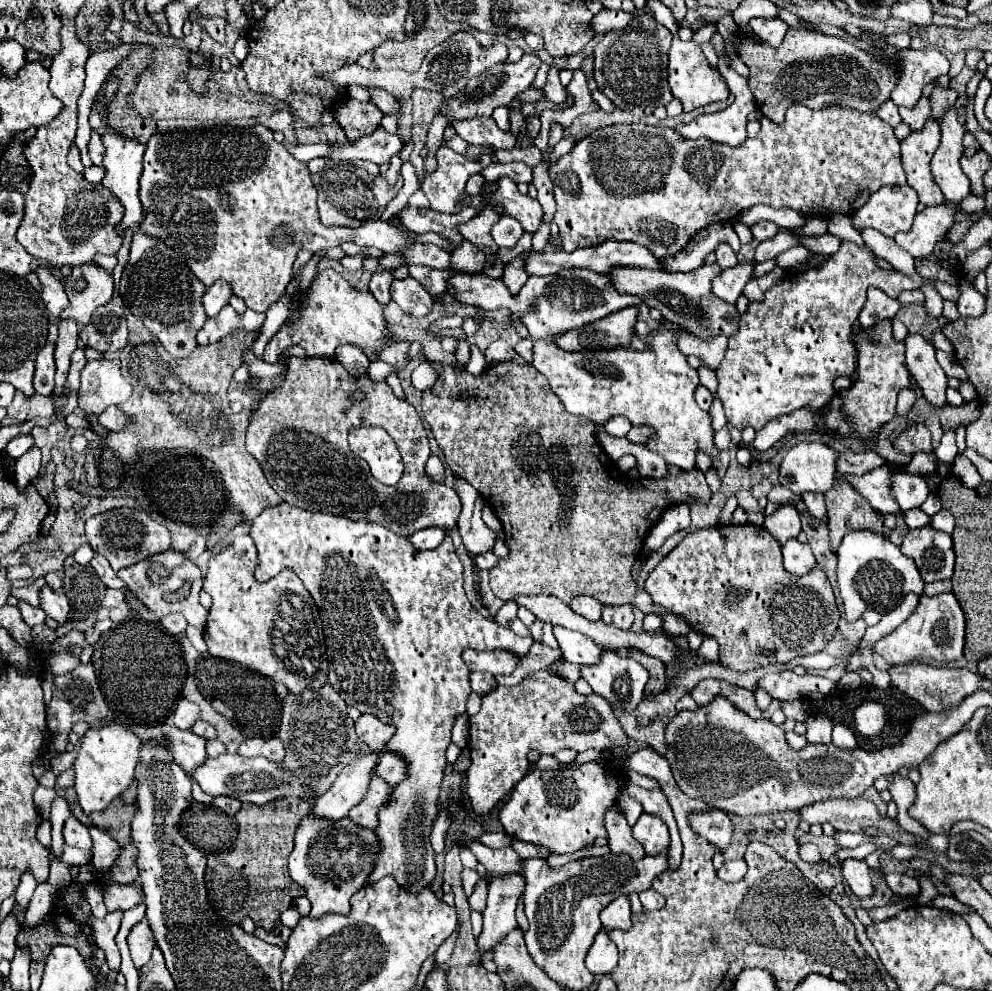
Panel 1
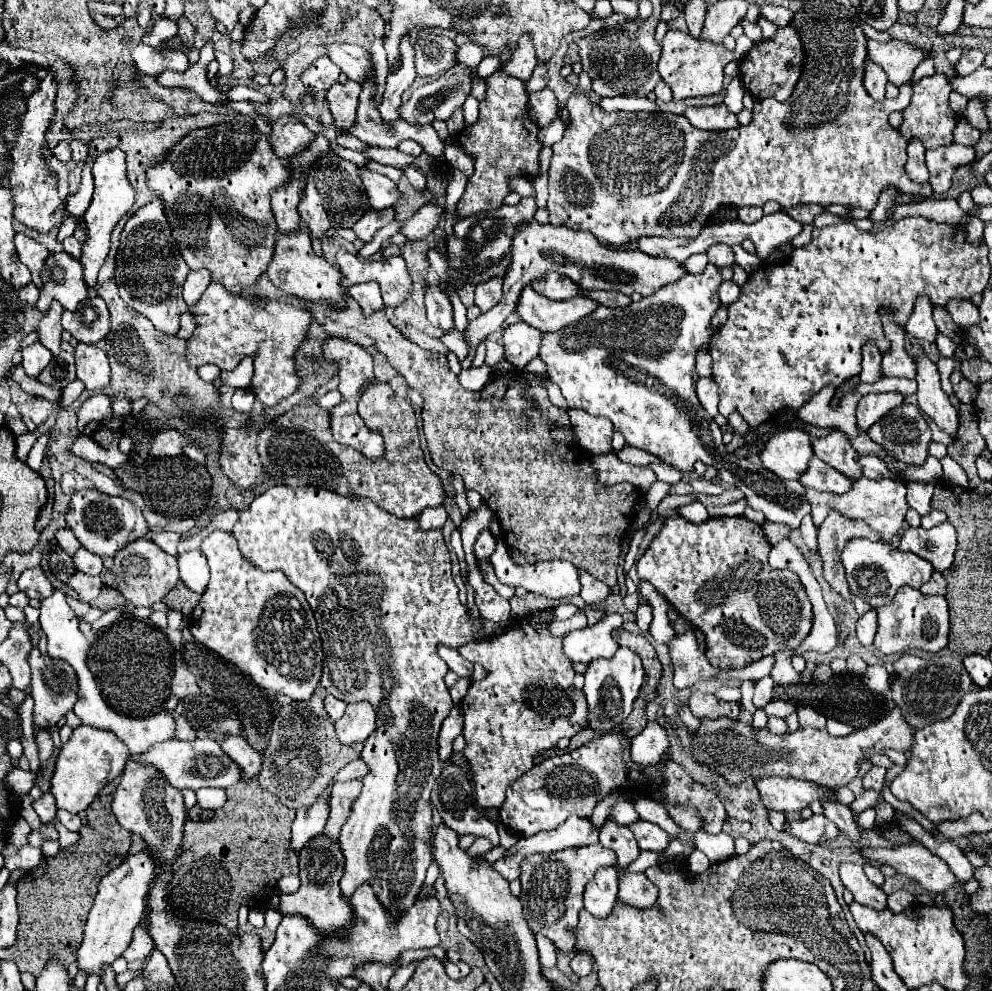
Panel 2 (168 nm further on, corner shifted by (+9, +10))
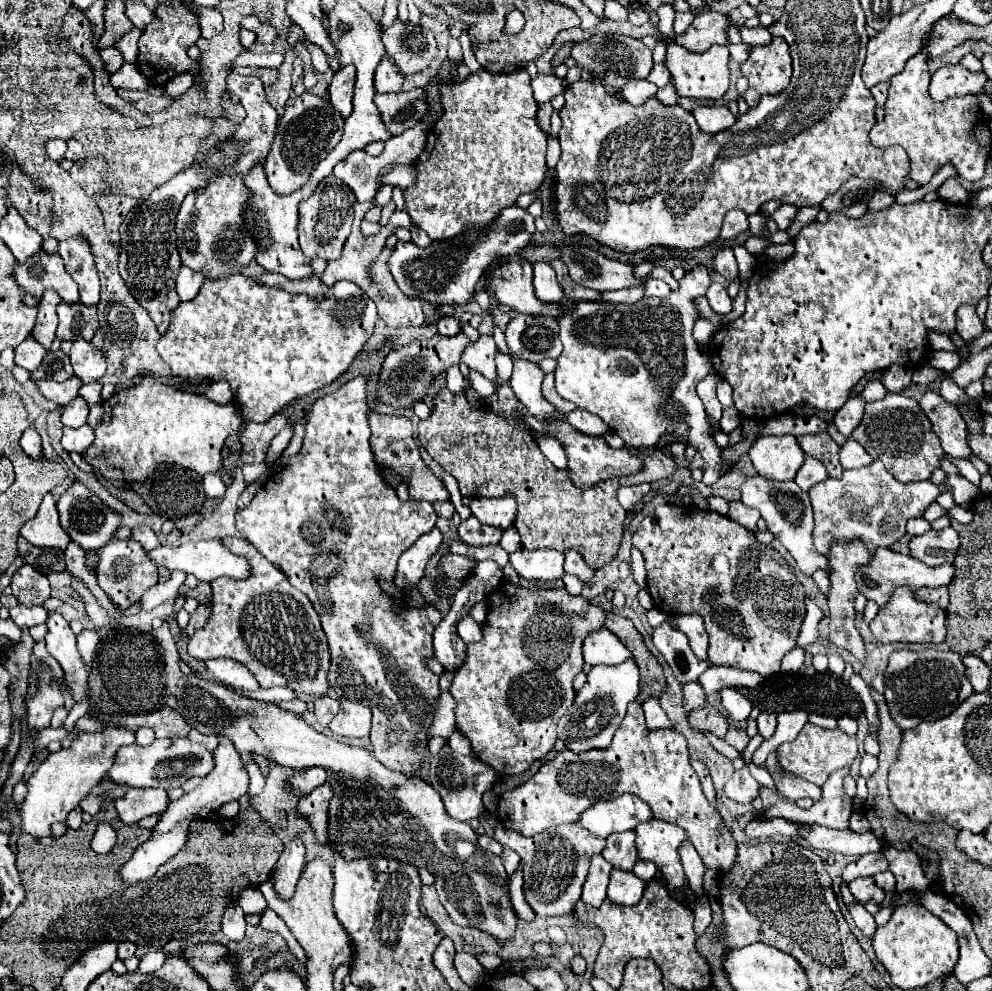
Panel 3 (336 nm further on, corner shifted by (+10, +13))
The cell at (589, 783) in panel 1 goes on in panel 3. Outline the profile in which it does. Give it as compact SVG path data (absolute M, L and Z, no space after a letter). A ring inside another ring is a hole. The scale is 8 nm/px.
M637 702L629 704L625 718L607 748L587 752L571 752L565 748L553 760L545 762L531 780L517 786L513 792L501 794L497 814L503 828L523 836L535 836L547 828L575 822L589 806L601 800L619 798L625 792L635 794L649 804L653 818L683 828L707 868L731 868L737 854L733 836L729 828L723 826L721 814L707 802L701 790L699 778L689 764L685 736L673 728L649 732ZM719 830L723 830L721 836L717 836Z

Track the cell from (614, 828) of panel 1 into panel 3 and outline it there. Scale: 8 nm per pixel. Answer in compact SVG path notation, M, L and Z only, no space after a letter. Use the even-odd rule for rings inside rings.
M623 832L623 834L611 834L607 838L607 846L603 848L603 858L611 862L619 870L633 870L635 862L639 860L637 848L635 848L635 832Z

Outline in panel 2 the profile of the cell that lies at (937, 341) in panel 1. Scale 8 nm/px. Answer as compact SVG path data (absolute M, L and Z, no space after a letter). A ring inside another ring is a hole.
M938 335L936 339L936 345L938 345L938 351L942 357L954 357L954 351L956 351L956 343L952 339L948 339L946 335Z

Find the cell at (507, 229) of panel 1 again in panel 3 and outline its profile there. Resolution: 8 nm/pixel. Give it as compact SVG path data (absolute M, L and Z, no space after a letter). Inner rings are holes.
M509 206L487 228L469 228L451 240L433 242L429 248L417 248L413 242L399 240L391 258L391 274L403 294L423 298L431 304L467 304L473 298L475 284L481 274L497 260L519 252L529 244L535 232L535 218L519 206Z

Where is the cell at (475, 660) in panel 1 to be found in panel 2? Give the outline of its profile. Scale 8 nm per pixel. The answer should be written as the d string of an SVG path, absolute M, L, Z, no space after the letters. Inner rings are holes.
M528 617L510 619L508 629L504 629L500 635L476 641L476 645L462 645L460 655L472 663L480 663L486 669L486 677L482 681L472 681L468 693L462 699L462 735L466 739L466 749L462 753L472 767L472 783L478 805L500 807L506 789L532 769L536 755L542 755L548 749L556 747L558 739L570 739L578 731L586 729L586 699L584 693L572 685L576 671L572 669L570 657L562 649L562 637L554 637L550 633L550 621L532 623Z

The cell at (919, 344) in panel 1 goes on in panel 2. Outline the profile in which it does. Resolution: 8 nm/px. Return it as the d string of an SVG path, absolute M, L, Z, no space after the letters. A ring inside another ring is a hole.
M906 333L906 347L912 357L918 359L918 407L924 415L928 415L944 433L952 439L958 435L958 411L950 403L950 397L940 389L938 367L924 355L918 339Z

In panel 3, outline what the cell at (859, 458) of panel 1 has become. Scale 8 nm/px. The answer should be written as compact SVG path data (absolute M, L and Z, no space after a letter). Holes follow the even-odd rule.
M825 432L807 434L807 436L801 436L797 440L799 440L799 446L803 448L805 454L815 456L817 460L821 460L825 464L831 478L843 474L843 468L839 464L839 446L829 434L825 434Z

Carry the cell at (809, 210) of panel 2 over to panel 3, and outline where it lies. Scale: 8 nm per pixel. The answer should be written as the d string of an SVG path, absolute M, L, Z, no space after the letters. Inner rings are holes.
M781 204L781 208L777 208L773 214L771 214L771 218L777 222L777 226L781 228L781 230L787 230L791 224L793 224L793 218L797 216L797 212L799 212L799 208L797 206L789 206L789 204Z

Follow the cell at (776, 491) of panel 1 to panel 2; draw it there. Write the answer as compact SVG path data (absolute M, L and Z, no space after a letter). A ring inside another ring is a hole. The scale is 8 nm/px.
M708 263L702 273L684 275L624 309L598 305L578 323L546 333L540 359L548 365L548 377L562 389L570 409L584 409L592 415L608 417L614 431L626 437L626 445L654 453L668 465L692 469L696 461L702 461L718 469L718 479L738 487L748 507L762 511L768 521L784 523L794 531L800 527L802 517L810 513L804 487L798 481L782 481L750 459L730 453L722 443L722 431L716 421L700 407L696 397L698 373L694 359L696 351L708 345L712 337L710 319L720 307L716 299L716 287L720 283L720 269ZM586 353L590 355L590 383L582 375Z

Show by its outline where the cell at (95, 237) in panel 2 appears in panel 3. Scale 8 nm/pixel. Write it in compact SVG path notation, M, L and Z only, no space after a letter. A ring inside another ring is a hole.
M67 238L59 242L57 254L65 260L65 270L79 284L83 304L91 306L99 302L99 278L95 272L95 258L91 256L91 244L87 240Z

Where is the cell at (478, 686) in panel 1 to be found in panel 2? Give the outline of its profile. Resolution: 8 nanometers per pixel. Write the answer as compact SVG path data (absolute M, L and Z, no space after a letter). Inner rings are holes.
M438 645L438 655L446 661L446 665L448 665L458 677L470 677L470 675L472 675L472 663L466 661L460 653L456 653L456 649L446 647L446 645Z

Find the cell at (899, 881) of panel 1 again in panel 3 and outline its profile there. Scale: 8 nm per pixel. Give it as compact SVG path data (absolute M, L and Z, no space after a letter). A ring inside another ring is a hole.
M865 854L861 858L857 858L855 862L851 862L845 870L843 870L843 882L851 882L859 876L873 876L877 872L885 872L887 870L887 860L881 854Z

